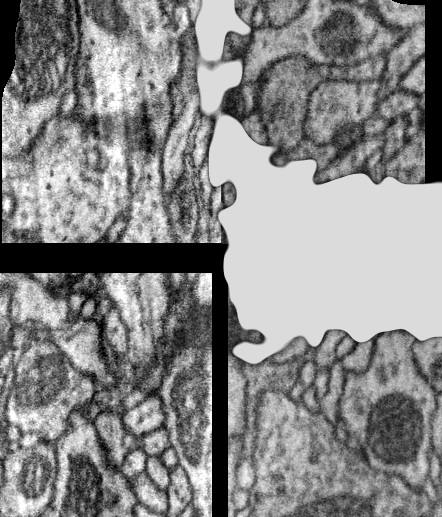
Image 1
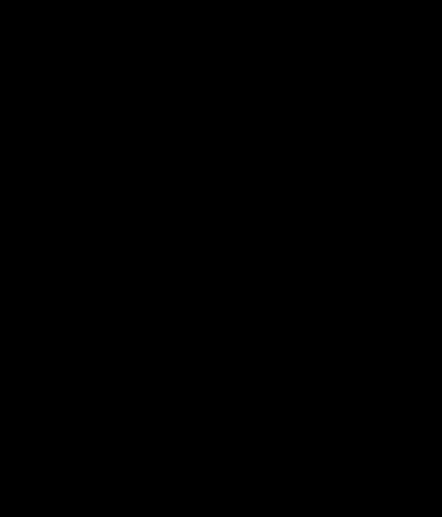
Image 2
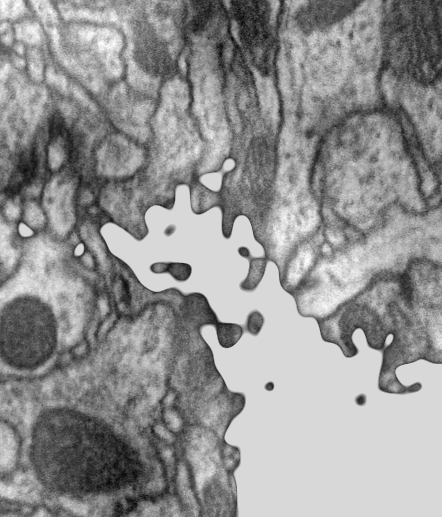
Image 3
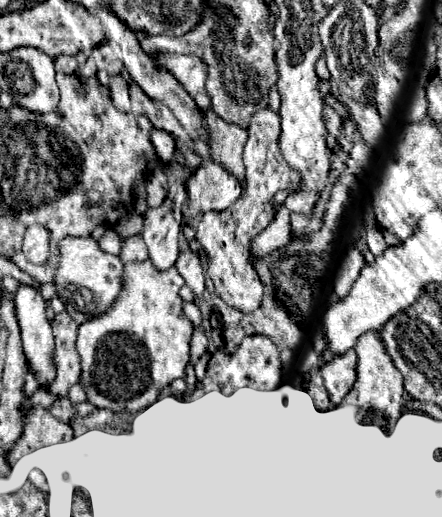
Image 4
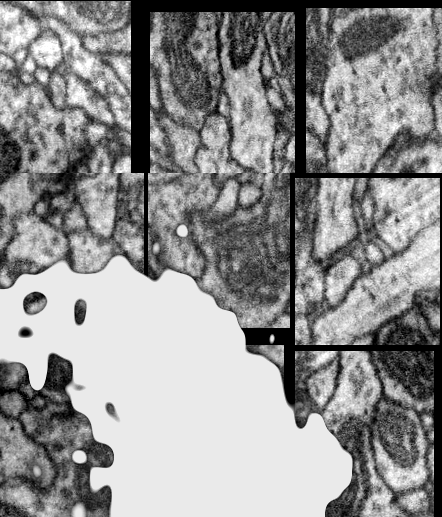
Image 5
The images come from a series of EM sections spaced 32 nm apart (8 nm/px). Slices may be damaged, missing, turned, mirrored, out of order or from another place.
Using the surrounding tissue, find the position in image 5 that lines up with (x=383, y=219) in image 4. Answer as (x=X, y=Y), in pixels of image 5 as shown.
(x=382, y=233)

